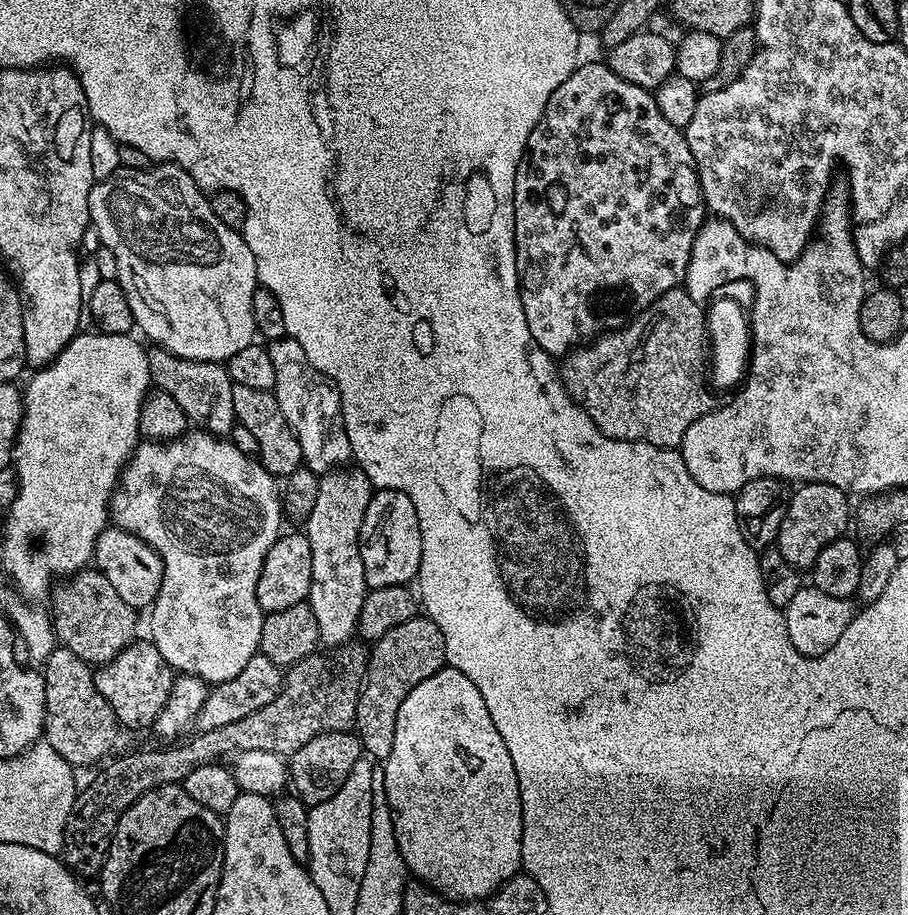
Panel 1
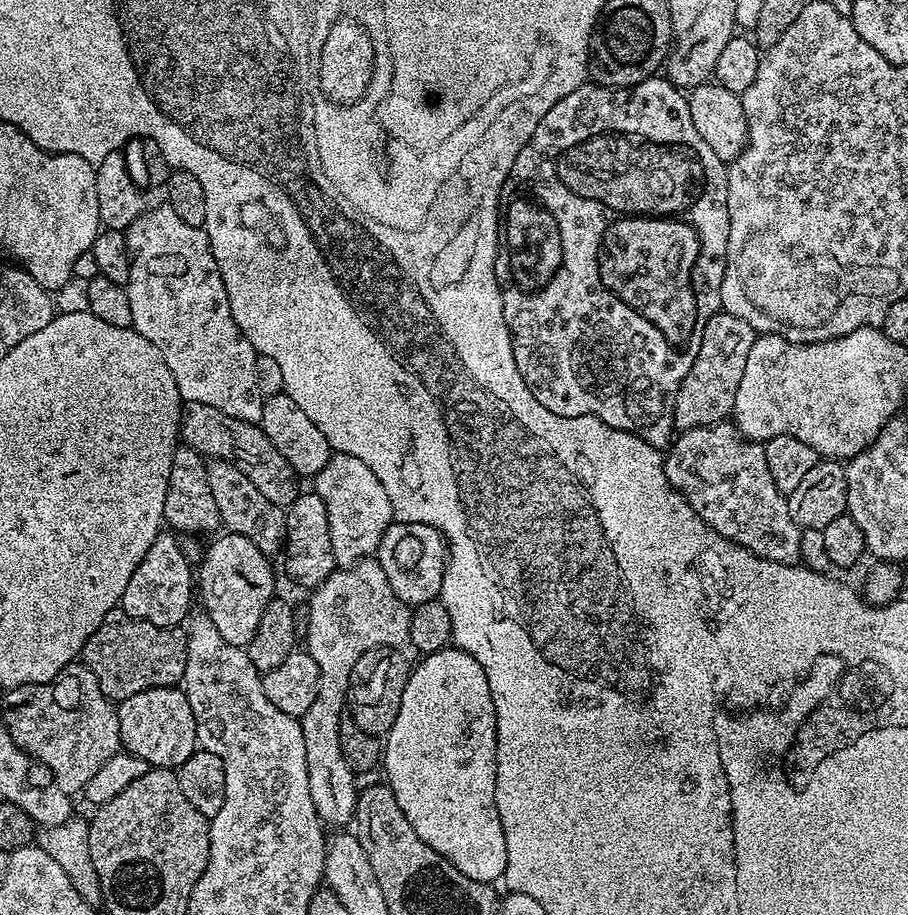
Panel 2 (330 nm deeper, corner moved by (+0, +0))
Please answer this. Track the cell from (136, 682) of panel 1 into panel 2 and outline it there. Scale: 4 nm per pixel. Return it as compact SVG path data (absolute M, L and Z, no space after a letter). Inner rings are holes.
M183 687L142 690L142 694L130 694L130 698L119 701L115 709L123 751L142 758L149 766L178 770L197 752L194 710L190 710Z

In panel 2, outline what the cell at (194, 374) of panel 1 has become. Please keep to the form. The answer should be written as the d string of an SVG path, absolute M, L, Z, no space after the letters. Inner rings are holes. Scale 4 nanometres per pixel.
M209 459L207 461L208 469L206 470L206 479L210 481L210 490L214 493L214 502L218 506L218 514L220 515L221 525L227 531L233 532L234 534L242 534L242 538L250 538L250 542L254 542L254 546L258 546L258 550L262 550L262 554L266 557L275 557L275 552L278 553L285 547L285 540L287 538L287 522L285 520L285 509L274 506L274 502L270 502L270 498L263 496L260 491L258 491L258 486L254 486L254 482L250 482L250 478L246 478L246 474L242 474L242 470L238 470L238 466L227 460L214 460Z

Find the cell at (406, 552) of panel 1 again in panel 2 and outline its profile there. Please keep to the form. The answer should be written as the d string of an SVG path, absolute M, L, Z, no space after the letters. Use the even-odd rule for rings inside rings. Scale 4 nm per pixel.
M396 520L382 534L382 542L378 546L375 559L379 560L382 566L382 574L386 574L386 582L390 582L390 590L402 598L410 606L420 603L430 602L437 599L442 590L442 578L448 569L448 543L444 541L444 536L434 526L422 526L422 522L402 522Z

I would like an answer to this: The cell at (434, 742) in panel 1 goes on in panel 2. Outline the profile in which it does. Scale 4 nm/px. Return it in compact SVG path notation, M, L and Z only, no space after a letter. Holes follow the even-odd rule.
M447 646L434 653L425 655L420 661L421 664L411 669L402 693L402 702L398 709L398 716L394 718L394 724L390 727L386 739L382 744L382 772L386 777L386 783L392 789L394 798L398 806L402 806L402 814L410 821L410 826L414 826L414 834L430 846L446 862L450 862L466 878L474 878L483 884L492 884L503 877L506 870L506 834L502 834L502 818L498 818L498 806L494 802L496 793L496 715L494 714L494 698L490 698L490 682L486 682L486 670L477 660L470 658L460 648Z

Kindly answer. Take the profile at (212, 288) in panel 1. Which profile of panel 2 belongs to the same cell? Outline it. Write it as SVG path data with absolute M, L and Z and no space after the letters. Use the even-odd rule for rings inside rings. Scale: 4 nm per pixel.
M161 208L161 212L156 213L145 211L126 229L128 251L132 257L126 285L132 327L142 334L142 338L146 338L146 342L154 345L158 354L162 354L166 366L170 366L170 374L174 374L181 401L214 406L214 410L222 410L222 414L259 424L266 397L258 390L258 354L234 322L226 286L222 282L218 262L214 262L214 254L210 250L208 234L203 228L186 226L186 222L182 222L172 208Z

